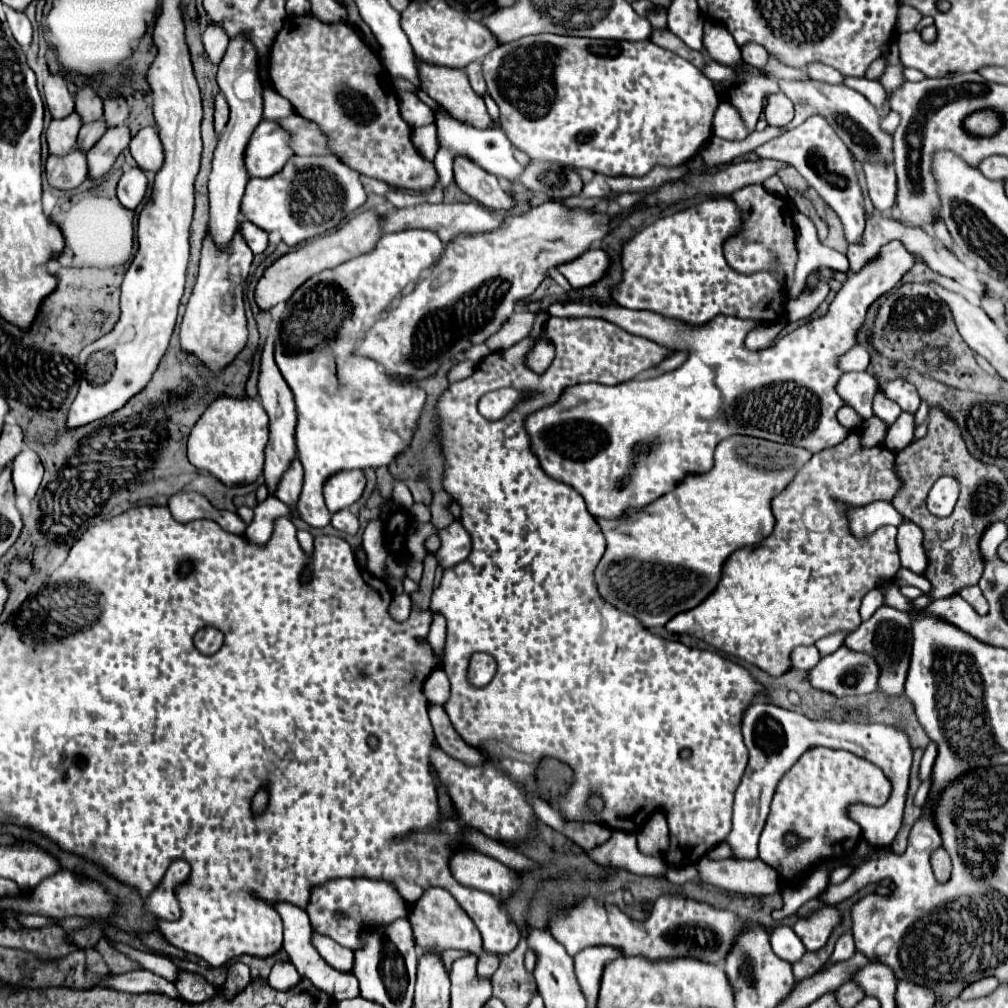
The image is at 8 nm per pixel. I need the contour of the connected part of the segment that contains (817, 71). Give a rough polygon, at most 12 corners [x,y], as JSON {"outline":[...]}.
{"outline":[[817,62],[805,72],[813,80],[841,84],[843,76],[835,68]]}

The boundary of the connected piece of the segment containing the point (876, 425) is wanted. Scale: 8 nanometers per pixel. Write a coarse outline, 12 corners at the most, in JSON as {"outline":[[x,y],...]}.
{"outline":[[871,416],[863,424],[863,444],[885,442],[887,424]]}

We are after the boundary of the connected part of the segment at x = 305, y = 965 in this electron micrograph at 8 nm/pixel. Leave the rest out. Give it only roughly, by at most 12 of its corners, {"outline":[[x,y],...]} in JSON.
{"outline":[[277,904],[283,948],[301,978],[333,1000],[357,998],[353,974],[331,968],[311,942],[305,910]]}

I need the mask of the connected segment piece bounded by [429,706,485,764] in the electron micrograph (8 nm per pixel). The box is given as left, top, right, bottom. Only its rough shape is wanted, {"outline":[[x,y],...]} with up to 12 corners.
{"outline":[[431,706],[429,718],[437,744],[467,764],[485,760],[451,726],[443,706]]}

